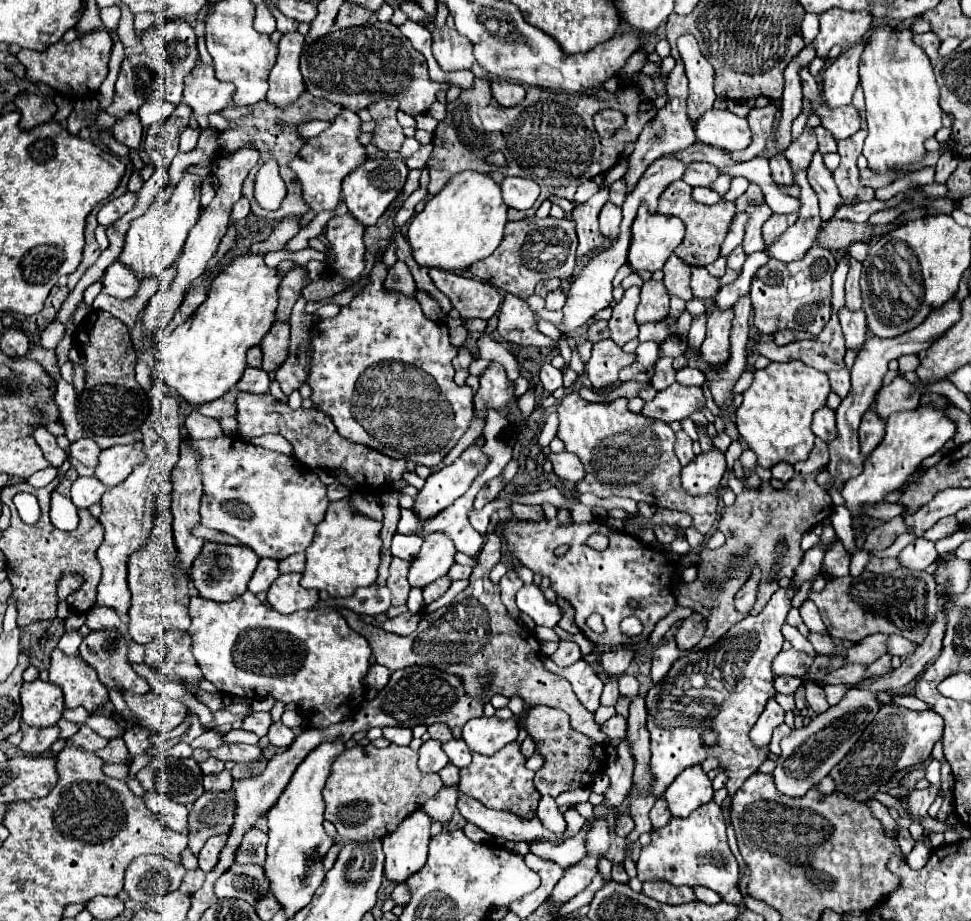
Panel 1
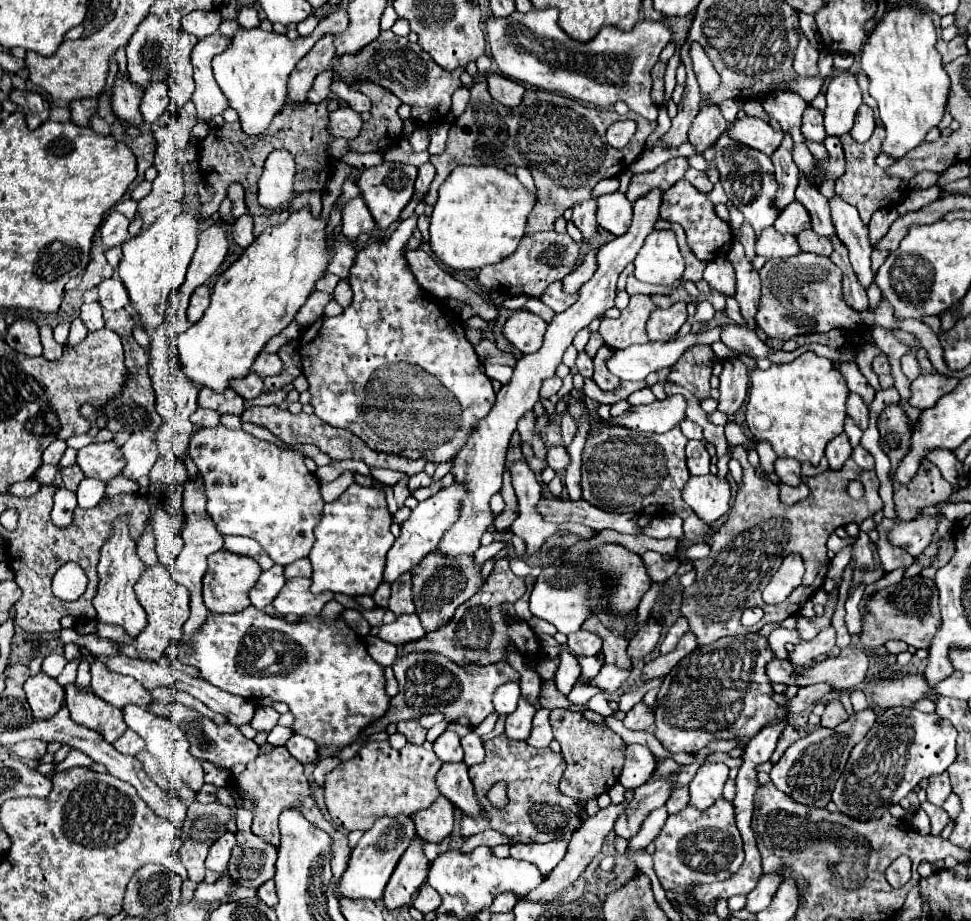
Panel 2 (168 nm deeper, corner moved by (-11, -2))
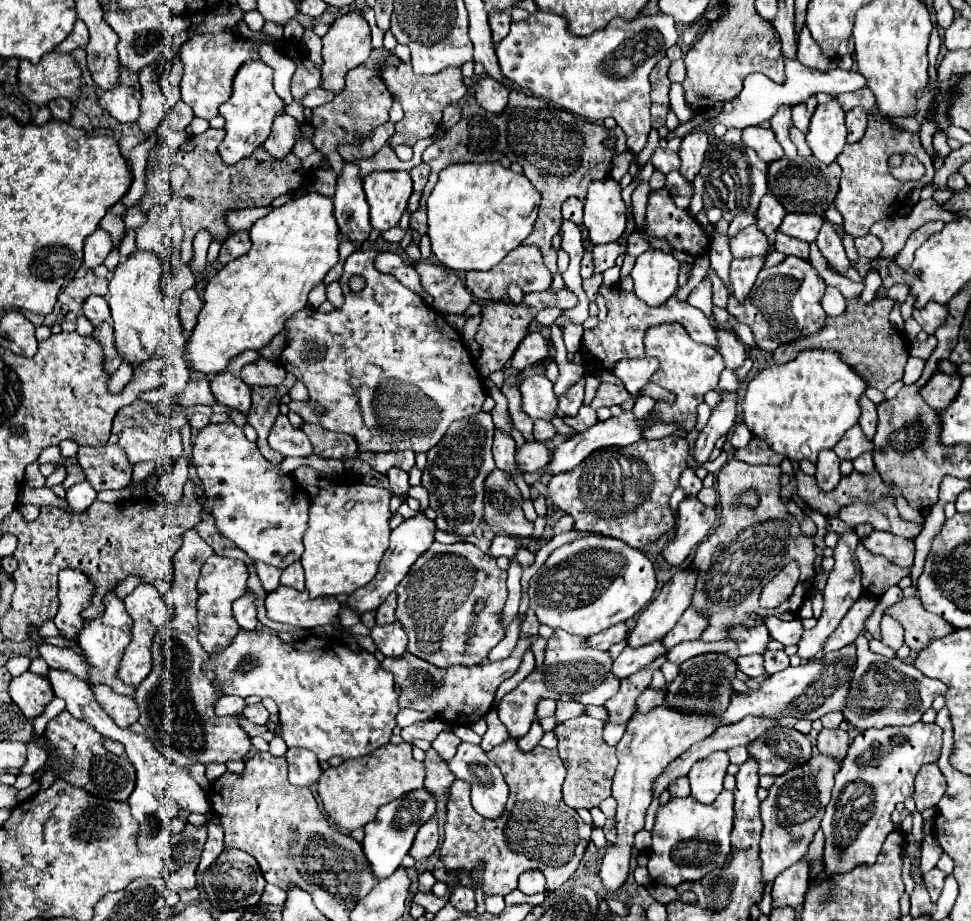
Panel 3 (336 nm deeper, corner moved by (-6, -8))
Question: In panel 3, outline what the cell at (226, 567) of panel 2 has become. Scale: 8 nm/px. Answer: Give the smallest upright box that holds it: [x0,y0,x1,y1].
[197,556,248,652]

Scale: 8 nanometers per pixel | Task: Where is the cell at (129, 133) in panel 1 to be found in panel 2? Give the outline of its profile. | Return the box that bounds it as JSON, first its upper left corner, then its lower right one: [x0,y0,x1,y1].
[111,74,143,124]

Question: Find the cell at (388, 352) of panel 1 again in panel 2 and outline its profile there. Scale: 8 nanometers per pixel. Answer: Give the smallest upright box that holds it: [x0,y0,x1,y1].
[299,216,495,462]

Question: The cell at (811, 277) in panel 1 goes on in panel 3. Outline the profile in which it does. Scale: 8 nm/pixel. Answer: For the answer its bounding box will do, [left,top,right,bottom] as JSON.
[728,256,828,352]

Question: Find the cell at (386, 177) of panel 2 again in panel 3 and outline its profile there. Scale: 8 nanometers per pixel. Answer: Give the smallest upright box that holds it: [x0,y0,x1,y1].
[362,172,412,232]

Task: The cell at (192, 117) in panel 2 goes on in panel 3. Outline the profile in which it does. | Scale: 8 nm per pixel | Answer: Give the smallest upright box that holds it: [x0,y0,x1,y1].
[168,100,194,132]

